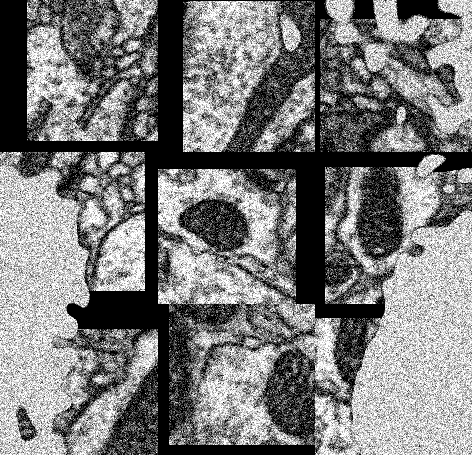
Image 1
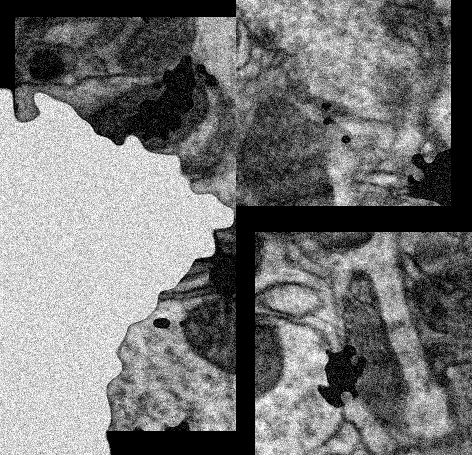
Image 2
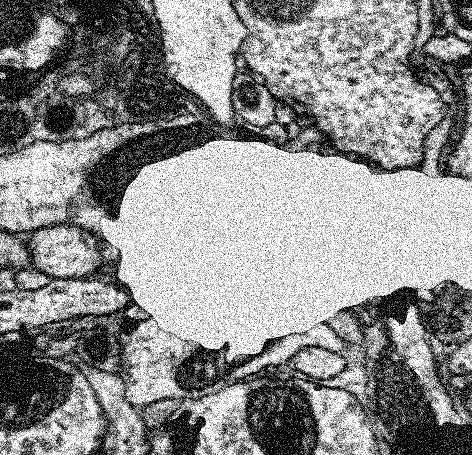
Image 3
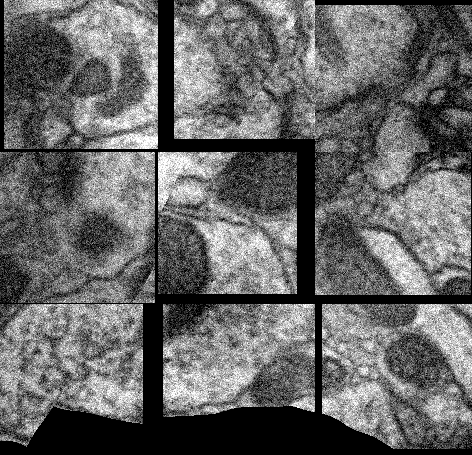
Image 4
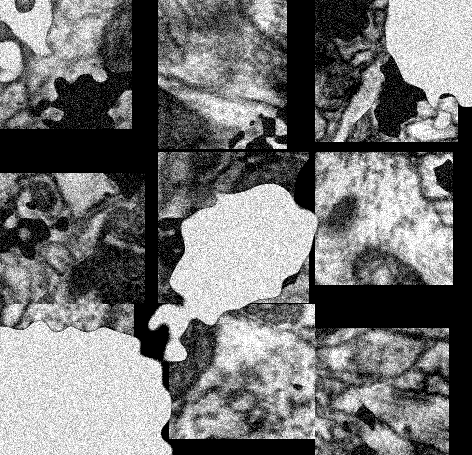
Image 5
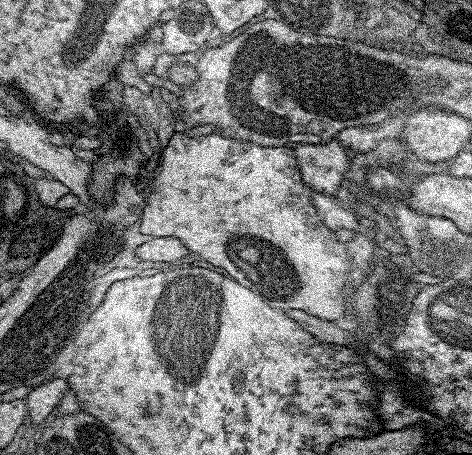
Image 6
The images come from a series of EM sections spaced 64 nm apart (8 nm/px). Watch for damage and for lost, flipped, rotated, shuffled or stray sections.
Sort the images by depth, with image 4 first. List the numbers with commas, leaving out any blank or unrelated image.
4, 1, 6, 5, 3, 2

